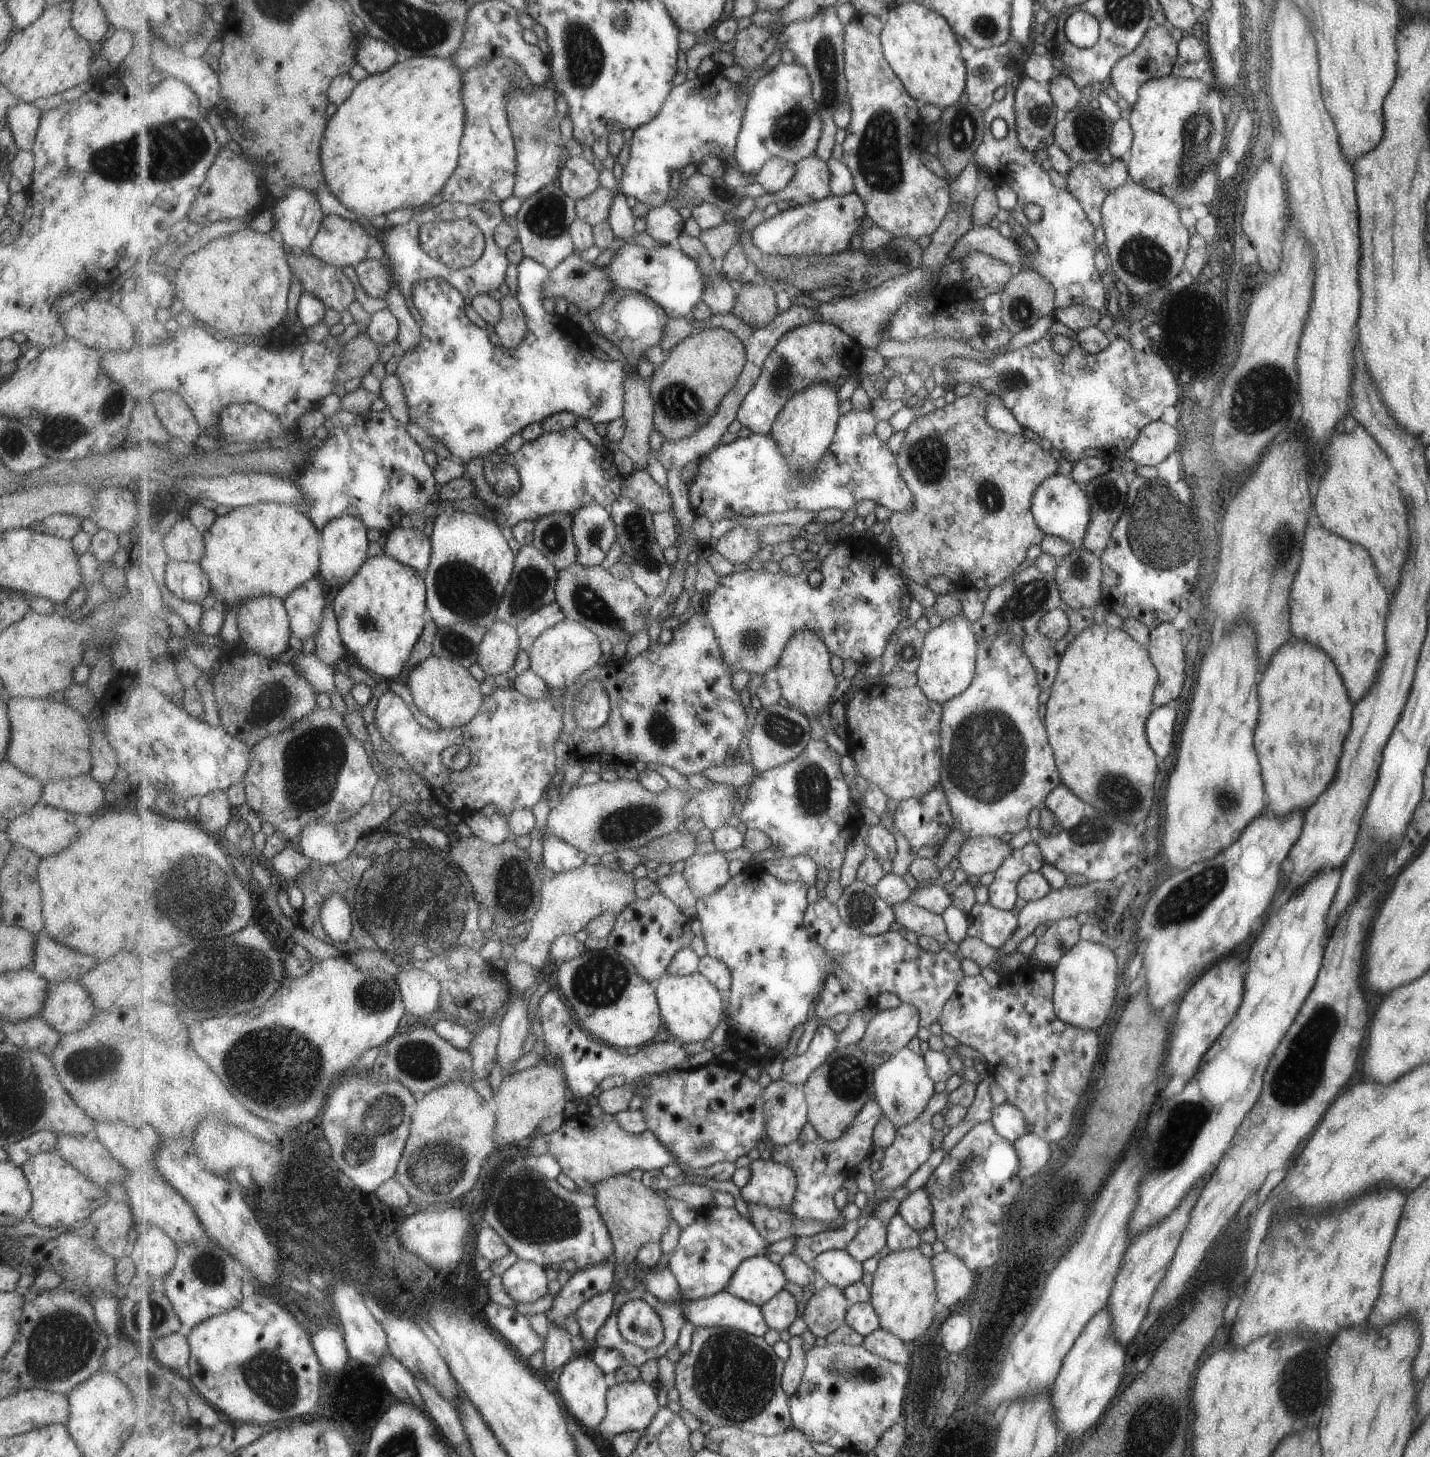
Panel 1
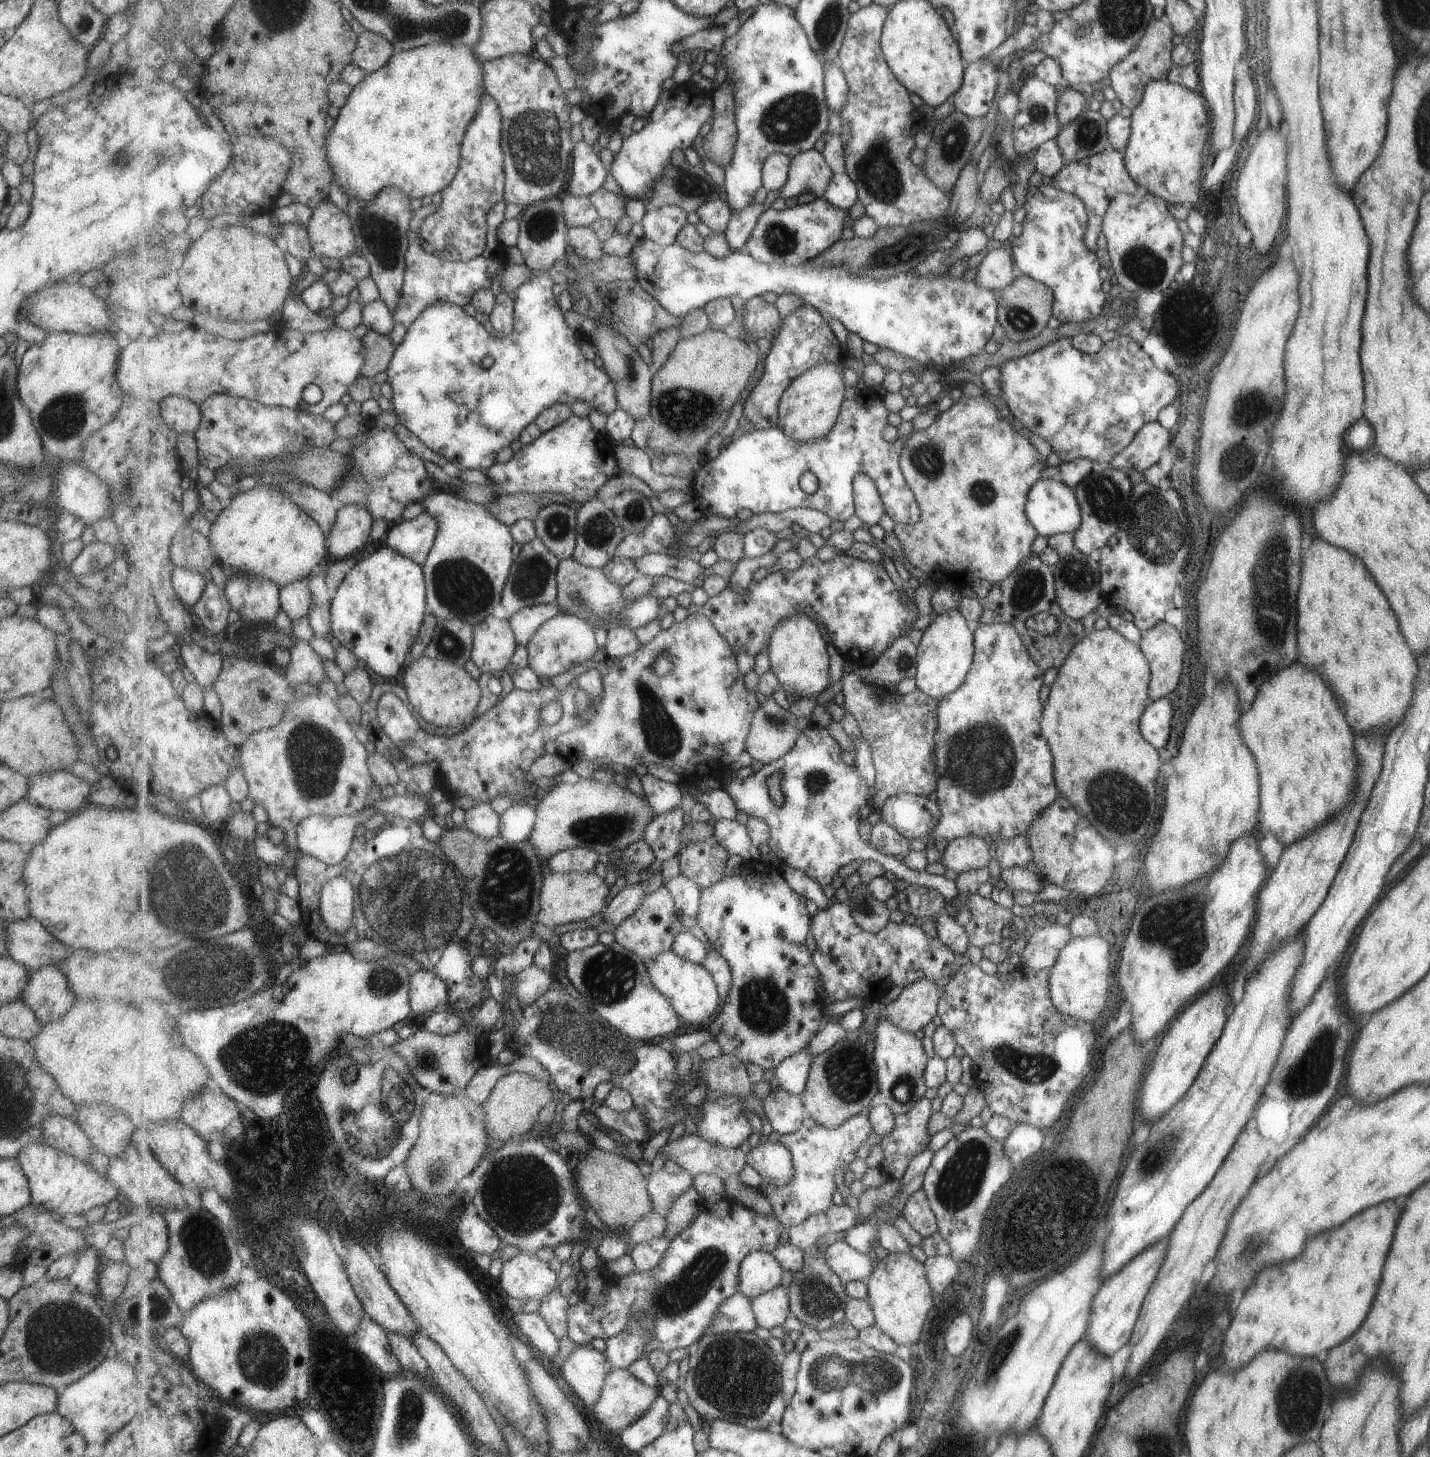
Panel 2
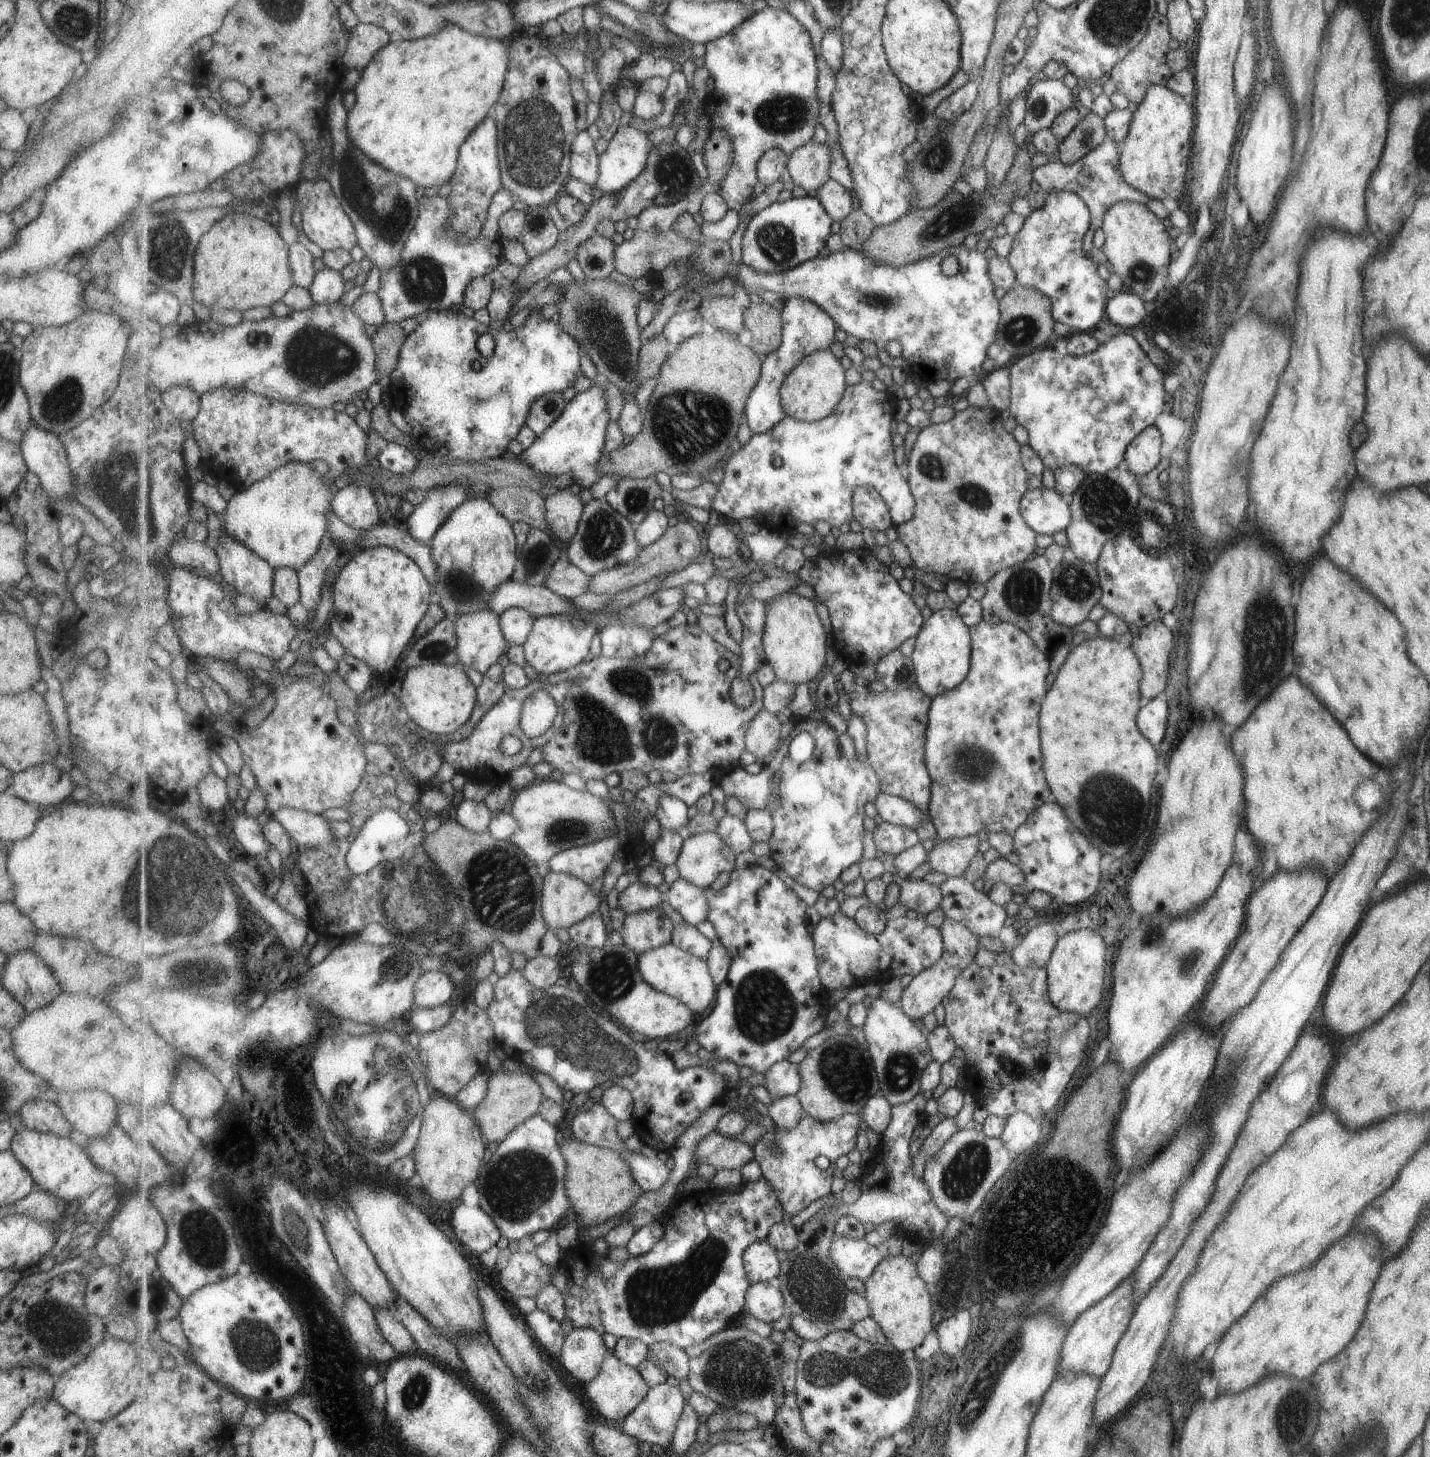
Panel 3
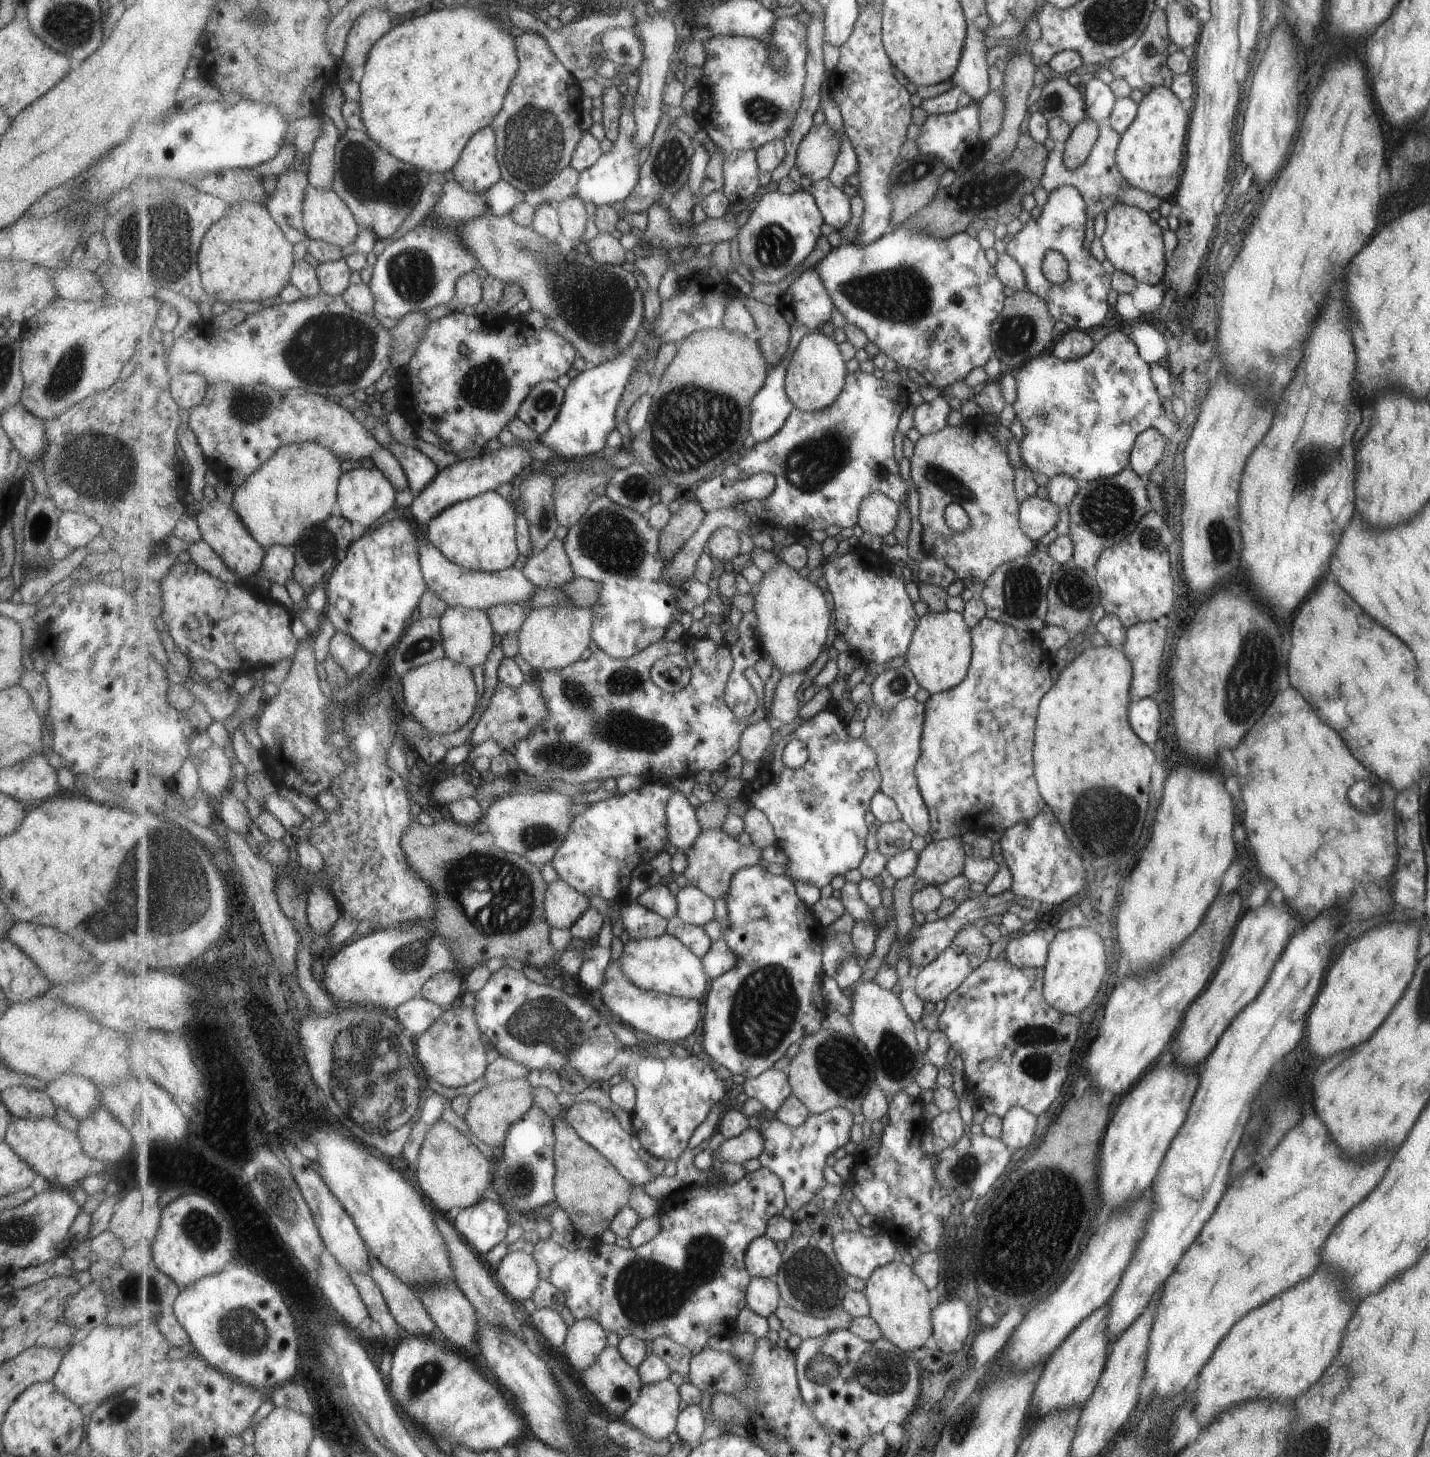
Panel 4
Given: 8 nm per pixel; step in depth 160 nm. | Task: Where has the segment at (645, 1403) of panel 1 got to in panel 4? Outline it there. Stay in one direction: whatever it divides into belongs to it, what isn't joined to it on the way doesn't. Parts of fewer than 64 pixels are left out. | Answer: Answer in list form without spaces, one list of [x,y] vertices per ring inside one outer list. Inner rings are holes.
[[[611,1346],[605,1347],[593,1366],[581,1372],[581,1378],[584,1386],[597,1398],[601,1406],[619,1418],[623,1418],[629,1408],[637,1402],[644,1385],[640,1370],[625,1360],[618,1347]]]

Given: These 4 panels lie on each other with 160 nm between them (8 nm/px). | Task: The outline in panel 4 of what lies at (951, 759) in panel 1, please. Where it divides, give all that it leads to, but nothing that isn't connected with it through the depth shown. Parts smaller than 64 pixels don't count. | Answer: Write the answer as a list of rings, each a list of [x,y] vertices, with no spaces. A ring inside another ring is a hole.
[[[983,617],[975,626],[970,628],[970,637],[973,650],[970,656],[970,664],[966,670],[966,678],[953,688],[930,695],[925,702],[926,722],[922,738],[922,756],[918,760],[916,773],[921,792],[930,810],[932,820],[931,835],[935,841],[951,837],[959,839],[966,831],[973,831],[977,834],[990,834],[990,830],[995,825],[1005,830],[1006,828],[1013,827],[1014,824],[1033,818],[1046,805],[1046,802],[1039,794],[1036,780],[1033,778],[1033,724],[1035,724],[1035,714],[1037,714],[1037,702],[1051,688],[1051,678],[1049,678],[1051,656],[1041,650],[1041,646],[1039,646],[1041,640],[1039,640],[1038,633],[1020,631],[1012,626],[995,622],[987,617]]]

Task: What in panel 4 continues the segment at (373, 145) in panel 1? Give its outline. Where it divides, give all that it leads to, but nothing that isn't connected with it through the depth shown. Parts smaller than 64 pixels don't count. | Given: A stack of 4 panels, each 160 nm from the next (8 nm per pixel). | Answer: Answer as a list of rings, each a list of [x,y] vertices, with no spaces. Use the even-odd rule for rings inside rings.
[[[441,8],[429,11],[426,15],[416,17],[410,21],[396,24],[391,32],[388,32],[377,44],[370,50],[370,58],[364,65],[365,73],[359,82],[360,103],[362,104],[362,115],[364,116],[366,130],[365,132],[381,147],[381,150],[388,152],[395,158],[412,164],[421,171],[428,171],[434,177],[438,174],[445,174],[449,170],[453,171],[455,165],[461,158],[463,149],[467,143],[494,122],[494,118],[502,111],[504,100],[510,91],[511,83],[520,69],[520,60],[518,57],[518,48],[515,44],[516,37],[511,36],[508,29],[503,29],[500,23],[494,21],[485,11],[473,8]]]

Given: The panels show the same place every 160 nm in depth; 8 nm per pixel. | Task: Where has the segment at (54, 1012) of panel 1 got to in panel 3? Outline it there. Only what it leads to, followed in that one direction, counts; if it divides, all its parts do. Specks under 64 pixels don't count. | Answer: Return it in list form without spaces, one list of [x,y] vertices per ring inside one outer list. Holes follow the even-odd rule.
[[[29,949],[7,955],[1,986],[28,1012],[48,1005],[62,992],[51,969]]]

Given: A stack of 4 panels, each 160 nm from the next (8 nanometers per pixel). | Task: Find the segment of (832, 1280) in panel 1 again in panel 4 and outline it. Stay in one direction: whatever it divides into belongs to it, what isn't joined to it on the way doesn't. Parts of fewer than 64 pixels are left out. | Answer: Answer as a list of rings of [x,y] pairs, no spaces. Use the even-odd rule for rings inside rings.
[[[843,1231],[835,1235],[834,1249],[844,1271],[863,1280],[893,1262],[897,1254],[895,1240],[885,1233],[865,1237],[859,1231]]]

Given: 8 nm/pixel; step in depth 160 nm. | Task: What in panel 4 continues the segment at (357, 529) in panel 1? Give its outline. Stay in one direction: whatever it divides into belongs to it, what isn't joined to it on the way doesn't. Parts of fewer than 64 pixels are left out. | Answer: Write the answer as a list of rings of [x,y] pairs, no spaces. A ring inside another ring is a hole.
[[[355,464],[351,471],[344,472],[338,488],[337,513],[351,522],[362,524],[370,528],[385,512],[389,512],[396,505],[398,490],[392,482],[385,478],[379,467],[367,469]]]

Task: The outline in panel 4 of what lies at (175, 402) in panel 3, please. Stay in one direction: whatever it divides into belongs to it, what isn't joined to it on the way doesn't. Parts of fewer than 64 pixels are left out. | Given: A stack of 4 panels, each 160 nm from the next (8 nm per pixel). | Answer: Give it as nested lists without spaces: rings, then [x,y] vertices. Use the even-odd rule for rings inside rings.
[[[185,373],[172,377],[170,387],[180,408],[189,411],[203,402],[209,383],[202,374]]]

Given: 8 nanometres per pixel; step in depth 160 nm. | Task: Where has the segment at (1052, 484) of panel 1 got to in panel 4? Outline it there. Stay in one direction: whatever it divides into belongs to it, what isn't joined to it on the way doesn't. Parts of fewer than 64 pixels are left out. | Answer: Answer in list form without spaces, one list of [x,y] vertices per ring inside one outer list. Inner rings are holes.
[[[1036,495],[1026,497],[1019,503],[1019,525],[1037,545],[1037,538],[1054,528],[1061,510],[1049,499],[1038,498]]]

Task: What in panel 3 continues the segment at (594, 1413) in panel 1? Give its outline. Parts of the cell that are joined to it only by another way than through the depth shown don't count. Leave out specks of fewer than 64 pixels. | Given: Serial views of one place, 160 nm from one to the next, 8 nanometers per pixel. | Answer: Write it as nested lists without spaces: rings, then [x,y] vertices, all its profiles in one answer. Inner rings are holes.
[[[574,1328],[567,1336],[562,1355],[563,1366],[584,1388],[602,1371],[603,1363],[613,1355],[601,1333],[594,1328]]]

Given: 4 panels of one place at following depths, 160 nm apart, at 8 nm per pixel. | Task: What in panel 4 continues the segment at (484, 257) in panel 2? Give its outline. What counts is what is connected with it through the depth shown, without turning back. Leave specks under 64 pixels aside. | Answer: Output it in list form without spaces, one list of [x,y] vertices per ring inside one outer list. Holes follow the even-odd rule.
[[[454,178],[445,182],[443,194],[421,224],[387,244],[377,256],[369,285],[375,294],[378,316],[399,320],[406,314],[429,311],[455,299],[459,277],[469,271],[482,271],[479,257],[464,243],[458,231],[459,224],[485,215],[504,217],[516,204],[526,200],[524,192],[503,178],[482,193],[470,193]]]

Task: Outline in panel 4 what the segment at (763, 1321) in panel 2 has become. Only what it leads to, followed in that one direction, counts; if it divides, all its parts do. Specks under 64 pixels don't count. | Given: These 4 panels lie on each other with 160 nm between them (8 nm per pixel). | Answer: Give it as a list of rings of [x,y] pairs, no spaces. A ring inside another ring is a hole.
[[[752,1277],[746,1292],[747,1307],[753,1312],[769,1318],[783,1304],[782,1292],[774,1278]]]

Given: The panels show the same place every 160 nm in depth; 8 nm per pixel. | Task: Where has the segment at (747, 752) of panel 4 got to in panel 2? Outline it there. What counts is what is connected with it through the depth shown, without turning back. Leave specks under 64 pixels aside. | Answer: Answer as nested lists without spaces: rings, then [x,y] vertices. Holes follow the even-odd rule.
[[[769,697],[755,713],[745,750],[763,765],[769,764],[787,755],[808,726],[808,719],[797,718]]]

